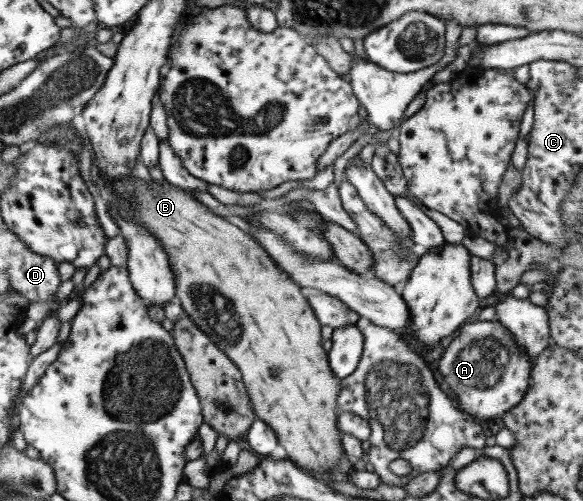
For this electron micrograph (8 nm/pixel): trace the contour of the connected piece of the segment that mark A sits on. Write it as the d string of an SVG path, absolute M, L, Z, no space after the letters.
M494 319L463 324L458 329L456 338L448 343L438 361L438 372L444 377L444 383L452 390L452 395L457 400L454 401L456 408L472 415L478 422L481 420L487 422L488 419L502 416L505 411L515 407L523 399L529 387L529 371L527 354L519 349L511 333Z

